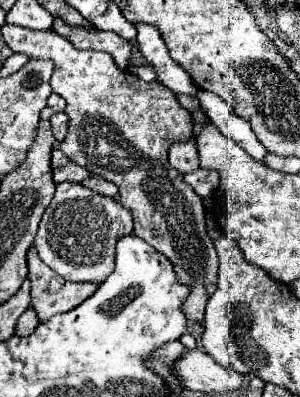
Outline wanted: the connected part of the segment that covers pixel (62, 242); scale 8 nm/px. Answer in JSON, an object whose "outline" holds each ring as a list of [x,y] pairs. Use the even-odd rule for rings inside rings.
{"outline":[[[65,181],[65,183],[57,185],[55,197],[43,213],[43,219],[39,223],[39,231],[35,237],[35,247],[37,247],[43,263],[47,263],[63,279],[103,283],[109,277],[109,273],[113,271],[117,241],[125,235],[131,235],[131,233],[133,233],[131,213],[119,201],[115,201],[113,197],[99,197],[91,189],[83,187],[81,183],[67,183]]]}

